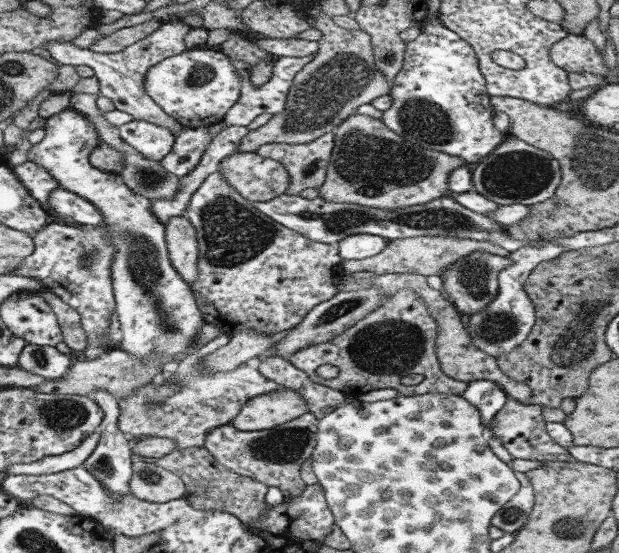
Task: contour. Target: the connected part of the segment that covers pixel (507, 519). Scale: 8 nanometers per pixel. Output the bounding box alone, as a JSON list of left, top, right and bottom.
[492,471,535,534]

